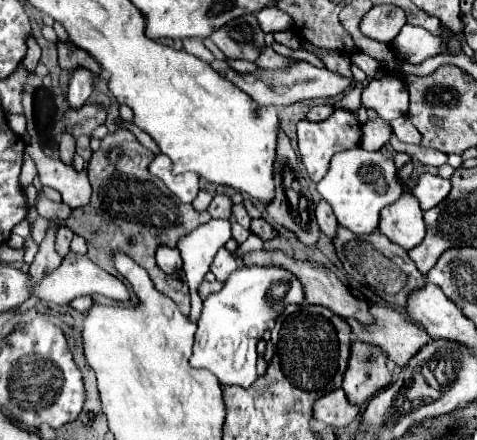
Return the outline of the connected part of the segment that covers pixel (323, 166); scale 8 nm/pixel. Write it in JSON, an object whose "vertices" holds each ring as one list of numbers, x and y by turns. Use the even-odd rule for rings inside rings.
{"vertices":[[334,109,334,113,328,119,318,121,318,123,312,123,308,119,302,119,298,123,298,151,300,151,302,163,304,163,310,179,314,183,318,183,328,173,332,155,360,147,360,139,362,139,360,123,356,119,356,115,348,109]]}

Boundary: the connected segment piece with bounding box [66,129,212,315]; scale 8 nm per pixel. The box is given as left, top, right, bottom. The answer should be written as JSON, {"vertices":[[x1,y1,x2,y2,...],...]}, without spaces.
{"vertices":[[120,129,116,133,108,133,102,139,100,149,92,155,88,163,88,179,92,185,92,197,90,203,78,209,72,209,70,219,66,219,66,225,86,237,88,241,88,257,106,269,108,273,116,275,126,284,130,291,130,302,138,304,136,294,131,294,132,286,116,271,114,267,114,253,124,253,130,259,134,259,140,267,144,267,154,283,154,287,170,297,178,309,188,315,190,313,190,291,186,279,174,279,172,275,162,273,162,269,154,261,154,253,158,245,170,245,174,247,180,237,188,235,196,227,208,223,212,217,208,211,196,211,192,205,178,203,176,209,176,197,168,191,168,187,154,175,150,175,148,165,152,163,154,153,138,143,138,139,128,131]]}

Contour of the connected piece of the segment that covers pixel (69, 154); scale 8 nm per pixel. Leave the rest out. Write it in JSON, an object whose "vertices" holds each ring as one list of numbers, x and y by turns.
{"vertices":[[62,133,60,141,58,141,58,153,60,153,62,163,72,165,72,159,76,155,76,139,70,133]]}

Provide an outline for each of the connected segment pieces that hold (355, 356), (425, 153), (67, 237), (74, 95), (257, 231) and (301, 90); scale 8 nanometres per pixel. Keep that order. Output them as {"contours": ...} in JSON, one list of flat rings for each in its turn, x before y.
{"contours":[[[354,341,350,363,344,373,342,389,350,403,362,407,372,395,384,389,390,383,390,369,386,367,386,355,368,343]],[[404,145,404,153,408,153,410,157,418,159,418,161,424,163,424,165,440,167,440,165,446,163,446,155,444,155,442,151,428,149,428,147,422,147,422,145]],[[64,225,58,229,58,237,56,237,56,251,58,251,62,257,70,251,72,235,74,235,74,233,70,233,70,229,68,229,68,227,64,227]],[[80,67,72,71,70,85,68,85,68,103,72,109,78,109,88,101,88,97,92,95,92,85,94,85,92,81,94,81,94,75,88,69]],[[262,217,260,219,254,219,252,221,252,229,250,229,254,235,258,235,262,241,268,241,268,239,274,239,274,237,278,237,278,231,272,227,272,225,268,225]],[[214,61,212,67,222,77,226,77,234,85,238,85,244,93,248,93,260,105,290,105,294,101,304,101,304,99,336,97,336,95,342,95,344,91,348,91,352,87,352,79,338,75,334,71,328,71,324,67,318,69,318,67,314,67,306,61,300,61,286,71,256,71,256,73,244,73,244,75,238,73,238,71,232,71,226,61]]]}

